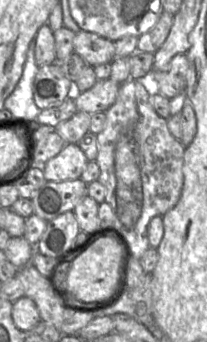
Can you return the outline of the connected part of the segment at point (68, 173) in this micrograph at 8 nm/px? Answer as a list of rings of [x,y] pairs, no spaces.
[[[66,143],[62,151],[42,165],[46,181],[62,182],[81,177],[88,159],[77,143]]]

